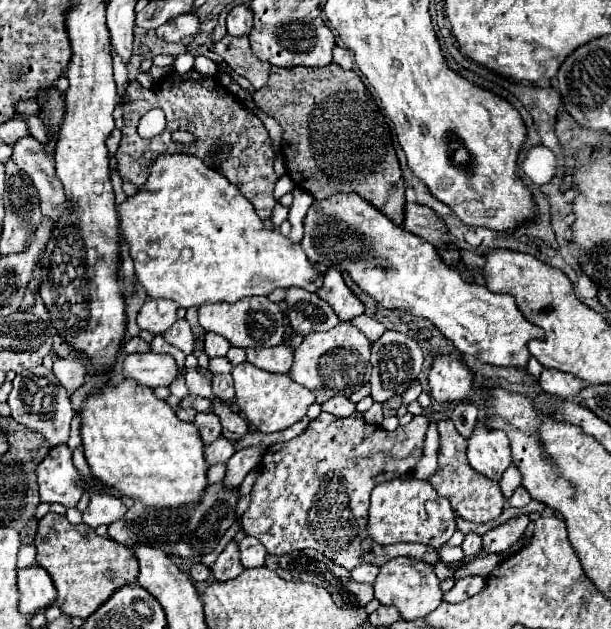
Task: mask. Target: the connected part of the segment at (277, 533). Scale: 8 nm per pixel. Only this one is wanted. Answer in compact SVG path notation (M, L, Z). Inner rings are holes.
M320 413L320 417L316 417L316 419L310 421L308 429L306 429L300 437L294 437L294 439L288 441L288 443L272 445L272 447L266 449L266 453L264 453L264 457L262 457L260 477L256 479L254 489L252 489L252 503L250 503L248 511L242 515L242 527L244 527L244 531L246 531L248 535L260 539L262 545L266 547L266 551L268 551L270 555L284 555L284 553L290 553L290 551L296 551L296 549L306 549L306 547L310 547L310 549L316 549L316 551L324 553L328 559L332 559L334 563L342 565L342 567L348 569L348 571L354 569L354 567L358 567L358 565L362 565L362 563L372 563L372 565L378 565L378 567L380 567L380 565L384 565L386 561L390 561L392 557L398 557L398 555L420 557L420 559L428 561L430 565L434 565L436 559L438 559L438 551L436 551L436 549L424 547L424 545L416 545L416 543L398 543L398 545L382 547L382 545L374 543L374 541L368 537L368 531L366 531L366 523L368 523L368 499L370 499L372 489L374 489L378 483L382 483L382 481L390 481L390 479L394 479L394 477L402 477L402 475L414 471L414 467L418 465L418 461L420 461L420 457L422 457L424 435L426 435L428 423L430 423L430 421L428 421L424 415L416 415L408 425L400 425L396 431L384 431L380 425L368 425L368 423L364 421L362 413L354 413L352 417L346 417L346 419L334 417L334 415L330 415L330 413Z

